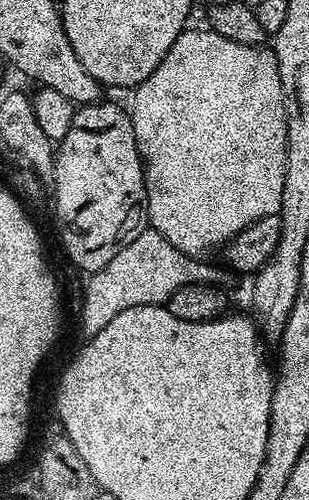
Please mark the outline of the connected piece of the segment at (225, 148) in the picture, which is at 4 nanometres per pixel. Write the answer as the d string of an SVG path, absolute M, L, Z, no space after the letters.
M184 30L172 42L168 54L152 70L152 74L143 84L133 89L134 108L132 119L134 133L138 143L138 152L142 155L144 175L146 178L146 215L149 227L156 229L184 255L202 258L205 252L213 248L221 249L240 230L252 226L265 216L276 216L280 210L280 198L284 194L284 170L286 169L286 111L282 101L280 86L280 70L273 51L266 46L244 46L240 42L232 42L213 30L206 32L190 32Z

